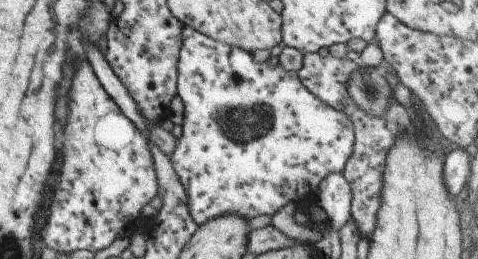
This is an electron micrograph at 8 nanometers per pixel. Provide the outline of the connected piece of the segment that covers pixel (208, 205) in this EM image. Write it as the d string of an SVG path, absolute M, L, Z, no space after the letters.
M183 26L182 28L182 48L179 51L176 88L177 94L184 103L184 122L182 135L180 138L176 138L176 148L169 155L169 159L186 196L188 196L188 212L198 226L202 226L210 220L216 220L218 216L226 216L226 214L238 214L242 218L249 219L262 215L274 216L278 210L290 202L296 202L299 208L306 209L311 204L316 203L320 182L329 174L343 174L346 162L352 155L355 142L352 120L345 113L330 106L330 104L326 104L326 102L322 102L316 94L310 92L298 78L297 72L286 72L280 64L272 66L267 61L256 62L250 52L246 52L238 46L228 46L224 42L213 40L190 26Z

